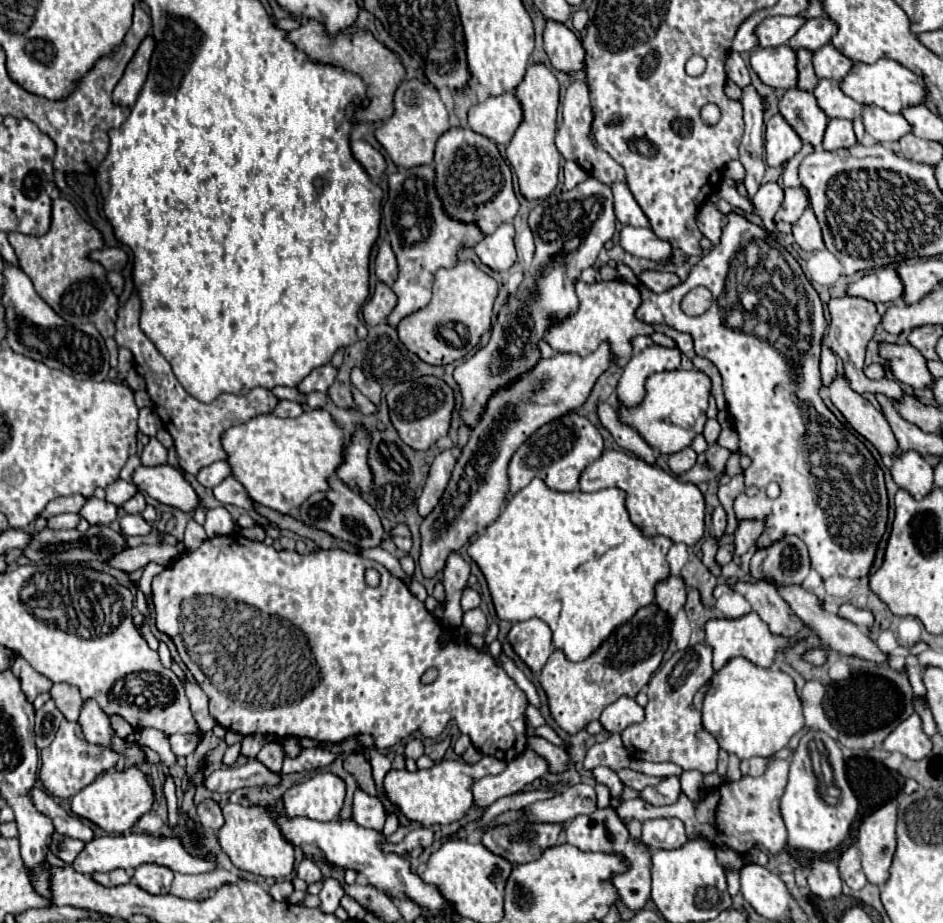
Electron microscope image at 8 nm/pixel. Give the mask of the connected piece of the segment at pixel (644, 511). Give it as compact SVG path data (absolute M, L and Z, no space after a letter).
M604 451L596 463L588 465L580 477L582 491L598 491L604 487L618 487L626 491L626 507L630 519L648 535L664 535L672 543L696 545L704 537L704 497L694 483L682 483L658 465L626 455L622 451Z

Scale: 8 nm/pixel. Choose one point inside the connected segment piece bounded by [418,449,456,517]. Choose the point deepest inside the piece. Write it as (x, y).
(440, 471)

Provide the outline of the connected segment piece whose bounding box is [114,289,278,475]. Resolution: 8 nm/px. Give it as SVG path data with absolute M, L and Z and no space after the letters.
M134 289L132 295L128 297L128 301L118 307L114 339L120 347L128 347L134 353L136 371L144 377L146 389L148 389L148 395L156 407L156 413L160 415L164 427L170 431L170 435L174 439L178 465L186 473L196 475L202 467L206 467L214 461L224 461L228 457L226 451L222 449L222 433L230 425L244 423L244 421L248 421L256 415L262 415L262 413L272 413L276 403L278 403L278 397L274 397L272 391L258 387L258 389L252 389L248 395L224 393L212 403L202 403L202 401L194 399L178 383L178 379L174 377L174 373L170 369L170 363L160 355L160 351L154 347L154 343L146 337L146 333L140 329L138 321L140 321L140 297Z

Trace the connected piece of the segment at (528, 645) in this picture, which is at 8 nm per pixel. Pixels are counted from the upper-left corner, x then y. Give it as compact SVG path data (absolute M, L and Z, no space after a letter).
M526 619L526 621L514 623L508 633L508 641L512 643L520 659L534 673L542 671L542 667L546 665L548 657L554 651L552 631L542 619Z

